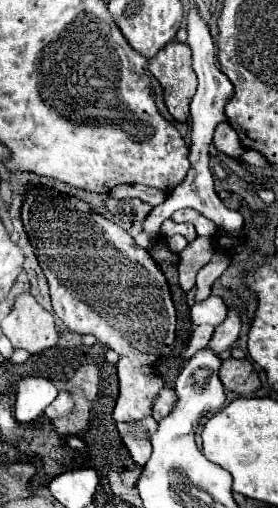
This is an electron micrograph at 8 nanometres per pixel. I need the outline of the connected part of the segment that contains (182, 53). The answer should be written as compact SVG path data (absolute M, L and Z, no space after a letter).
M172 40L154 58L148 60L148 70L164 90L168 112L178 122L190 118L190 100L196 92L196 72L192 70L190 46Z

